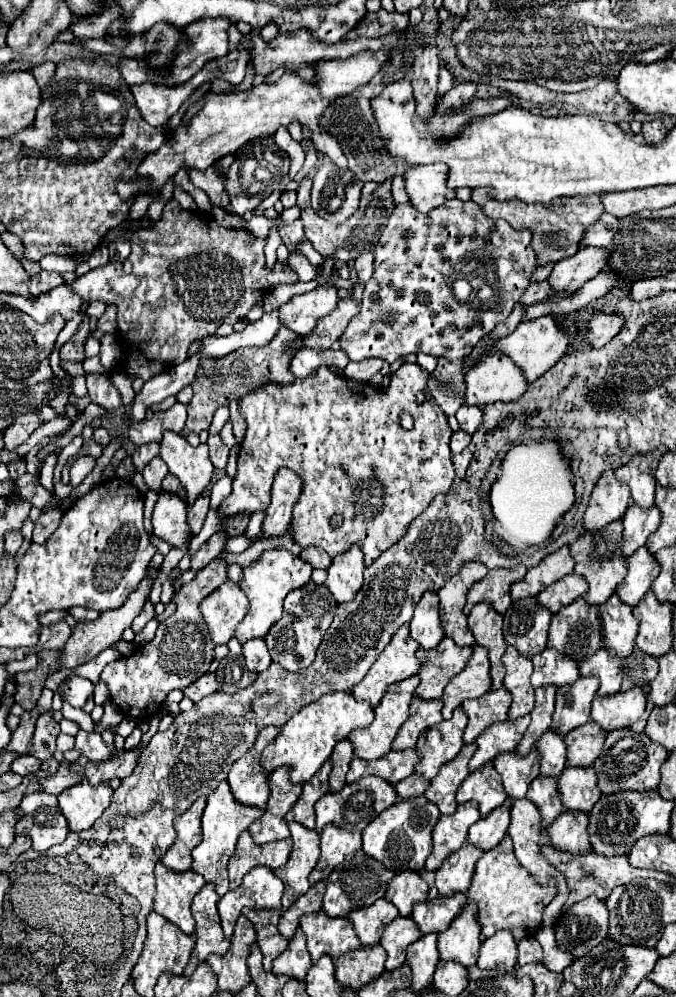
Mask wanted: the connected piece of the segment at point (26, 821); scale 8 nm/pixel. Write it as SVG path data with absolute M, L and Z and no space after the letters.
M38 807L34 813L18 819L16 835L30 837L34 851L46 851L66 839L68 823L58 807Z

